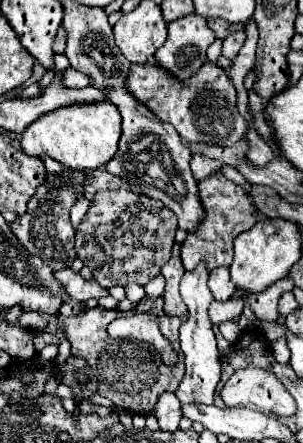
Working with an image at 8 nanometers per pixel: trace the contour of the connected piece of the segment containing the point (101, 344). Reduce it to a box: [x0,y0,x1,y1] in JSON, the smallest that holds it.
[18,307,184,413]

